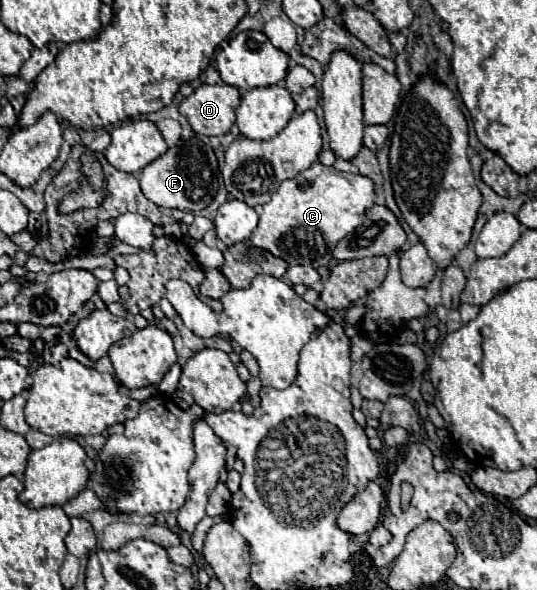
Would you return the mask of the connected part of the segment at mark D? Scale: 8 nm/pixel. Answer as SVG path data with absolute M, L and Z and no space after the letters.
M203 84L181 102L179 112L197 134L221 136L231 130L239 100L241 96L235 86Z

